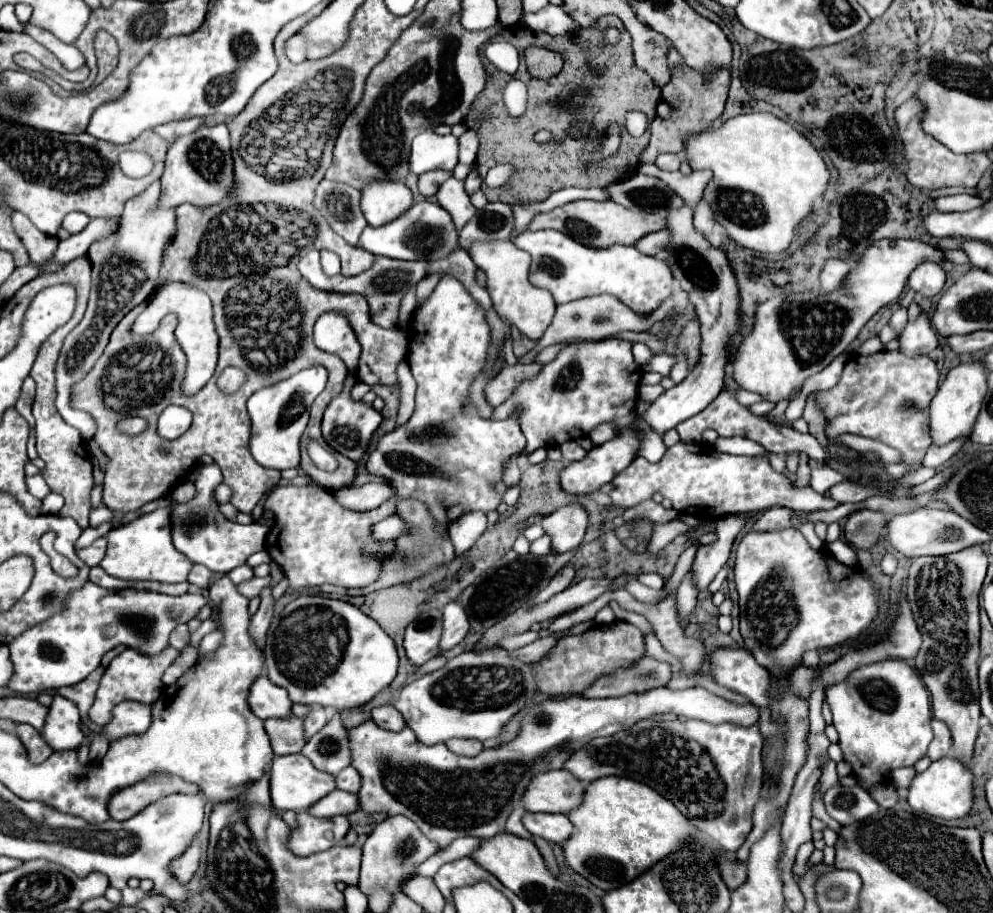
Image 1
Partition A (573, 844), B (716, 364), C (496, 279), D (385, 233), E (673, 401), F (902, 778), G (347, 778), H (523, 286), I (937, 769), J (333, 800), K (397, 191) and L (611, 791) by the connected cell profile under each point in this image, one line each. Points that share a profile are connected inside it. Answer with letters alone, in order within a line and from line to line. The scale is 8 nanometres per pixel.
A L
B E
C H
D
F
G
I
J
K

